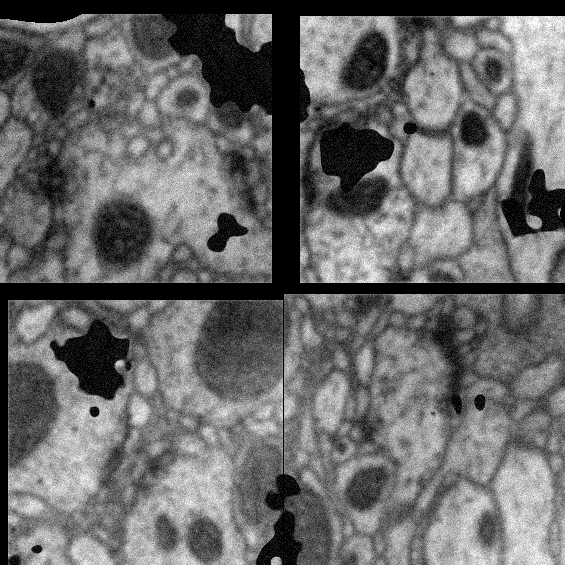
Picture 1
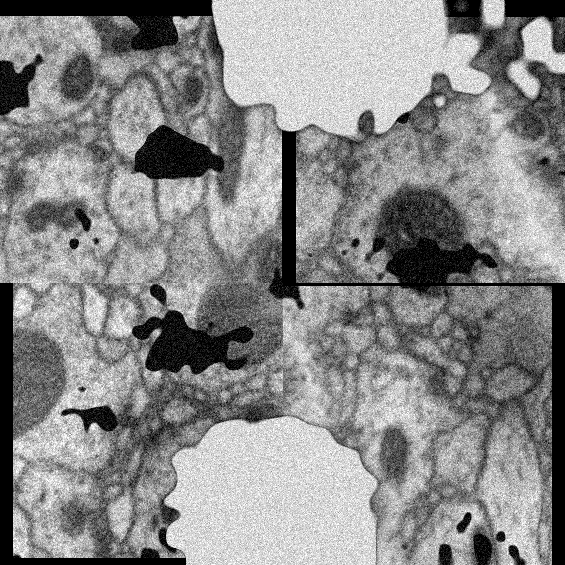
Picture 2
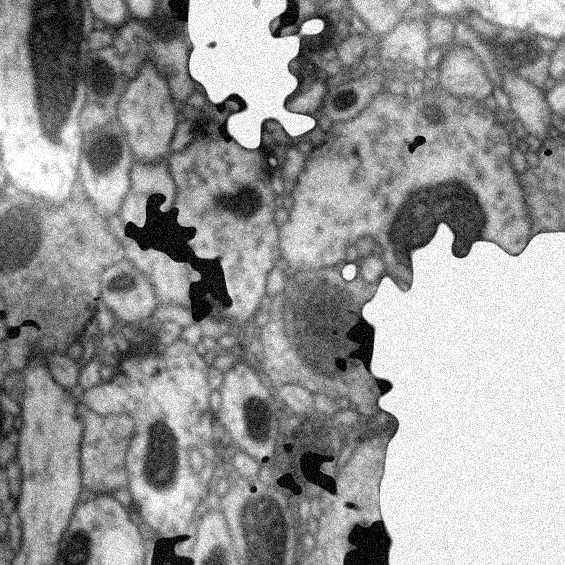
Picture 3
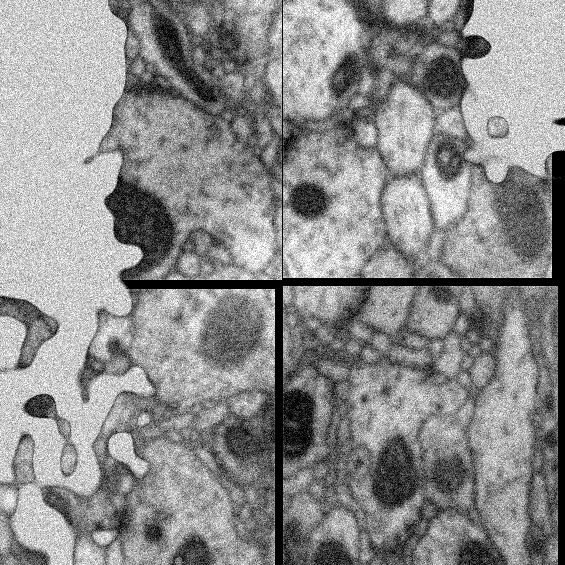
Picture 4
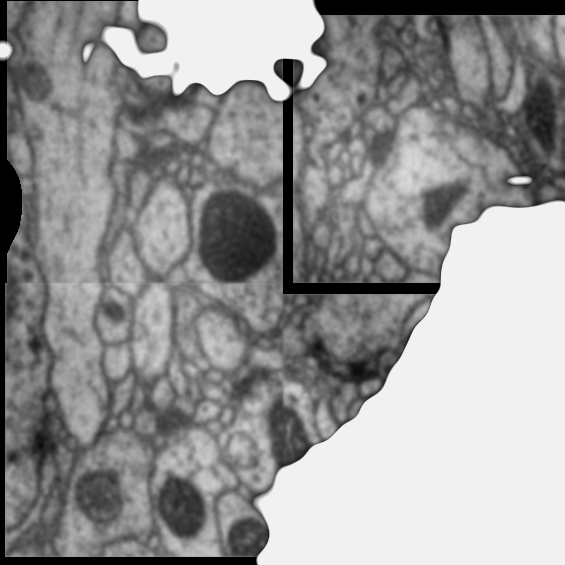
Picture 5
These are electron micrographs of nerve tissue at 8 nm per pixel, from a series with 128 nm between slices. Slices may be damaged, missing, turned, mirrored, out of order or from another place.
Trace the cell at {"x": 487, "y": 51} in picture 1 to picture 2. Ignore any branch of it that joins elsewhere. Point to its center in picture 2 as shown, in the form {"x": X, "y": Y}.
{"x": 191, "y": 87}

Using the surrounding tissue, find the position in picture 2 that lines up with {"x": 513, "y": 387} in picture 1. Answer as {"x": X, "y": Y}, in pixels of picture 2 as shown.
{"x": 503, "y": 388}

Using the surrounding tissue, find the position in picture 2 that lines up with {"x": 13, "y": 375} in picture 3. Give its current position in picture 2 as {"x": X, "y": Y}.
{"x": 542, "y": 387}

